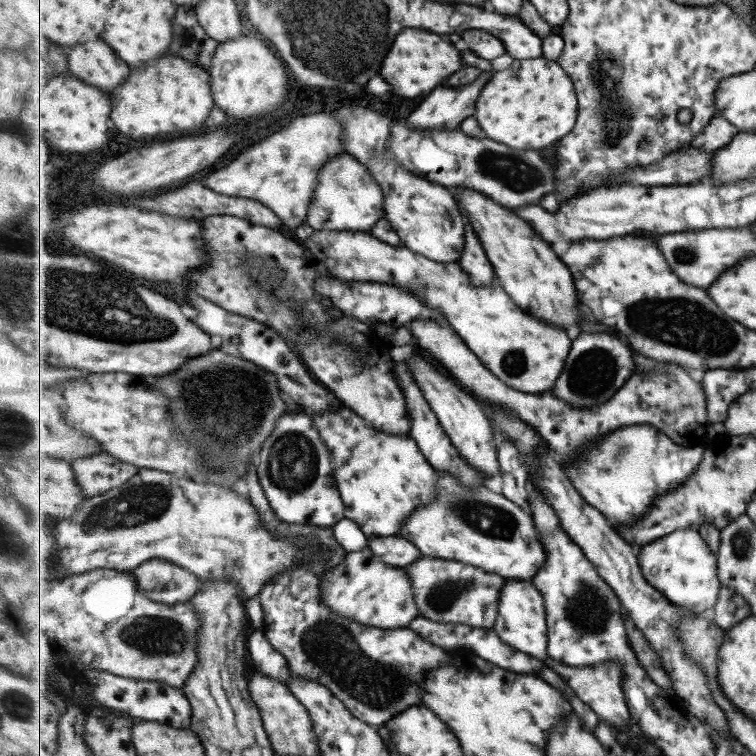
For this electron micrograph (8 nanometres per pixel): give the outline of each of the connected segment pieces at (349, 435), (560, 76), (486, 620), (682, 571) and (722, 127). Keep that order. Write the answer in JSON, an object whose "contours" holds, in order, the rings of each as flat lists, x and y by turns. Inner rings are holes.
{"contours":[[[344,405,343,408,331,410,329,414,313,416,313,421,315,421,325,445,329,447,329,451,333,455,335,480,347,507,346,517,357,523,368,539,399,535,401,528,414,516,413,512,423,508,425,504,431,504,433,498,437,496,438,470,425,458,412,436,395,436,395,434,381,432,367,424,365,418,361,418,359,414,355,414,351,408]],[[515,60,509,70,497,72,491,80,491,84,485,86,479,102,477,102,477,122,480,128,487,132,489,138,507,144,517,150,543,150,553,146,555,142,563,140,577,124,579,114,579,100,576,87,573,88,573,80,569,74,555,62,555,60]],[[425,556,406,568,413,578,413,586,417,584,417,590,413,588,413,592,417,594,420,616,434,621,461,623,479,628,493,629,496,626,497,604,507,584,504,576,472,564]],[[693,528,677,530,655,540,653,543,640,547,638,553,644,577,649,581,649,584,660,590,669,600,681,607,687,607,693,614,709,614,712,612,718,603,717,600,719,600,721,580,719,580,719,574,717,574,717,556,713,554,708,541,705,542,701,538,700,531]],[[723,116,713,118,695,140,689,142,688,147,707,148,709,151,725,148,739,134,740,130,737,125,731,124]]]}

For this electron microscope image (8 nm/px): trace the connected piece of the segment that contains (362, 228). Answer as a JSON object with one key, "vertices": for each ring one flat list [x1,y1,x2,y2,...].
{"vertices":[[351,153,339,154,329,160,319,176,315,192,317,200,313,200,313,212,309,212,309,224,317,230,355,230,355,232,371,232,373,226,385,218,385,193,377,179,359,159]]}

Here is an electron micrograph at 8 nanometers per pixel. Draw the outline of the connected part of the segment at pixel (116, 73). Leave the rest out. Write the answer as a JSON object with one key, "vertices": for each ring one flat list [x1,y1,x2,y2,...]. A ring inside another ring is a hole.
{"vertices":[[103,40,64,48,69,52,71,73,110,95,131,76,131,68,127,66,127,62,123,62]]}

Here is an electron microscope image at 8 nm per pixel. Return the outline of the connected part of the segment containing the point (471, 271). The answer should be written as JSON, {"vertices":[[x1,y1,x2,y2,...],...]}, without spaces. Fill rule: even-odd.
{"vertices":[[467,222,465,227,467,227,466,246,459,261,461,269,469,276,473,286,477,286,477,288,489,286,497,280,493,264,489,261,473,224]]}

